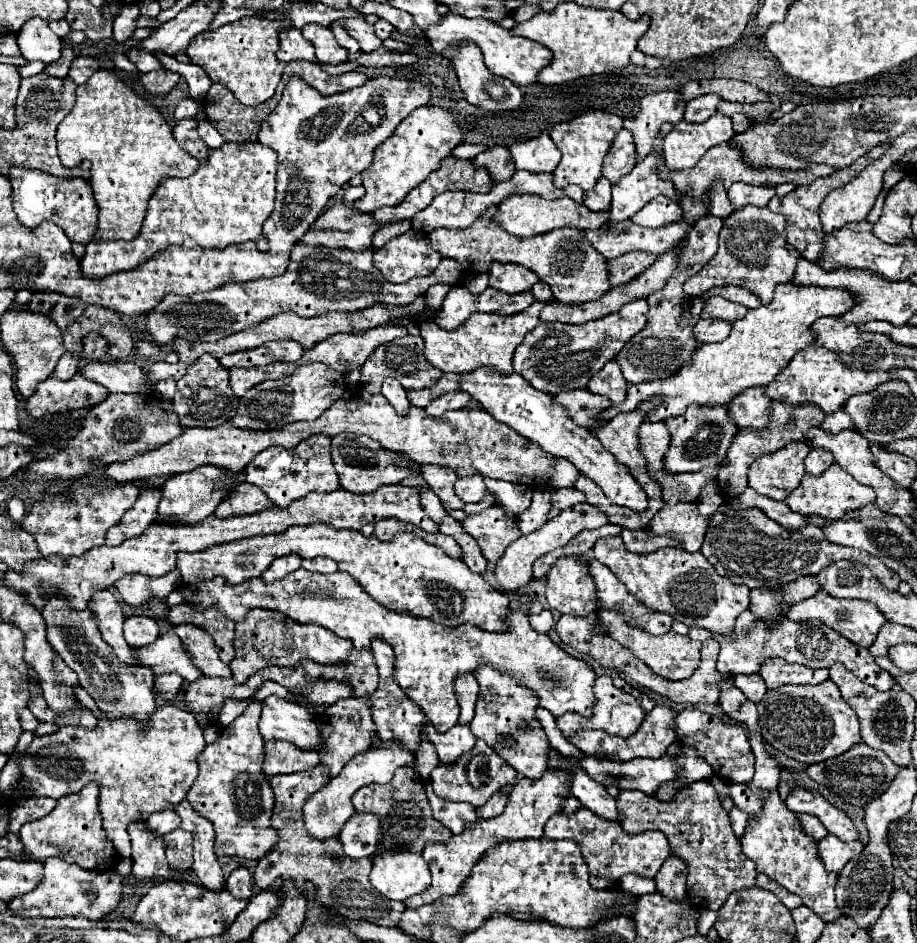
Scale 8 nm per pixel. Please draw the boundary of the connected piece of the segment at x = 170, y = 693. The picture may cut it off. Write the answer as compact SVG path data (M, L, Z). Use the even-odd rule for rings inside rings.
M167 673L167 675L157 675L155 677L155 689L157 693L163 693L165 699L173 699L175 693L181 689L183 677L177 673Z

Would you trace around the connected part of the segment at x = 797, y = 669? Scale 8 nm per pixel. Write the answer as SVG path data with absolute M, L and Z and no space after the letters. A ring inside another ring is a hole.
M767 659L759 669L759 675L765 679L767 689L777 689L787 683L795 685L817 685L829 677L829 669L811 669L797 663L785 663L783 659Z

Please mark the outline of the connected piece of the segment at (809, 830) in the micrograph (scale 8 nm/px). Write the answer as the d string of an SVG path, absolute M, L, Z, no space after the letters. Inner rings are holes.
M797 813L797 819L799 819L799 825L801 825L805 835L811 835L813 839L823 839L827 835L827 829L821 825L821 821L817 817L811 817L811 815L805 815L805 813Z

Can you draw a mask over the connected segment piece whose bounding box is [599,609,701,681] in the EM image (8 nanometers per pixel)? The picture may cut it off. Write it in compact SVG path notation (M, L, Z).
M601 609L599 611L599 619L601 619L601 627L603 631L607 631L613 639L617 639L623 647L627 647L633 655L637 655L637 659L641 659L647 667L651 667L657 675L677 681L677 679L685 679L691 677L693 671L699 667L699 653L701 653L701 643L693 641L689 637L681 637L673 631L667 631L661 637L653 637L649 633L645 633L643 629L631 627L627 623L623 623L623 617L617 611L611 609Z

